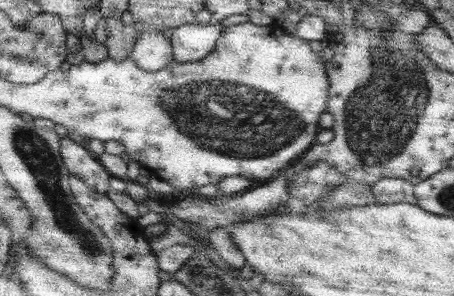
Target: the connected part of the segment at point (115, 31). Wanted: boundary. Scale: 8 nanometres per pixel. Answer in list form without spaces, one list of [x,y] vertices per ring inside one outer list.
[[[119,16],[102,17],[107,22],[107,40],[104,43],[108,49],[108,57],[115,61],[123,61],[130,57],[136,42],[138,31],[134,25],[125,26]]]

